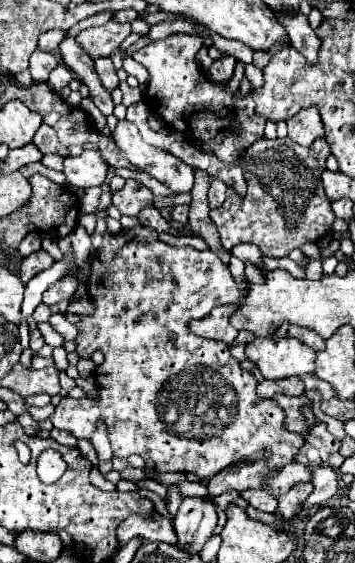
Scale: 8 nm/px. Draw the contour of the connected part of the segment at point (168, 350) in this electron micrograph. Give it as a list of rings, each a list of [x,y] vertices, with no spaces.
[[[138,224],[132,230],[120,230],[118,234],[110,234],[104,232],[104,244],[100,250],[94,252],[92,256],[92,266],[90,266],[92,274],[88,278],[88,294],[94,302],[94,312],[92,314],[82,314],[80,316],[80,324],[78,324],[78,336],[76,336],[76,354],[82,358],[90,358],[96,350],[100,350],[104,354],[104,362],[102,366],[98,366],[98,388],[100,388],[100,400],[91,400],[87,398],[75,399],[70,396],[62,397],[60,404],[54,410],[54,416],[50,418],[54,428],[60,430],[68,430],[72,432],[76,438],[90,438],[90,434],[96,428],[98,420],[104,420],[108,426],[108,436],[112,442],[112,450],[116,456],[130,456],[130,454],[138,454],[144,460],[152,460],[154,468],[162,474],[162,472],[192,472],[200,478],[212,478],[218,472],[226,470],[228,466],[234,464],[242,464],[242,462],[256,462],[256,460],[268,460],[268,468],[270,470],[280,470],[286,464],[290,464],[294,460],[294,456],[298,454],[298,450],[304,446],[304,436],[290,432],[284,428],[284,410],[274,402],[274,400],[266,400],[260,398],[256,394],[256,378],[252,374],[244,374],[240,364],[232,358],[230,348],[224,346],[224,342],[216,342],[208,338],[202,338],[188,330],[190,320],[200,320],[206,318],[210,314],[210,310],[214,306],[220,304],[238,304],[240,302],[240,290],[228,270],[226,264],[222,264],[222,260],[212,252],[200,252],[196,248],[176,248],[170,244],[164,244],[158,238],[158,232],[148,230],[146,226]]]

